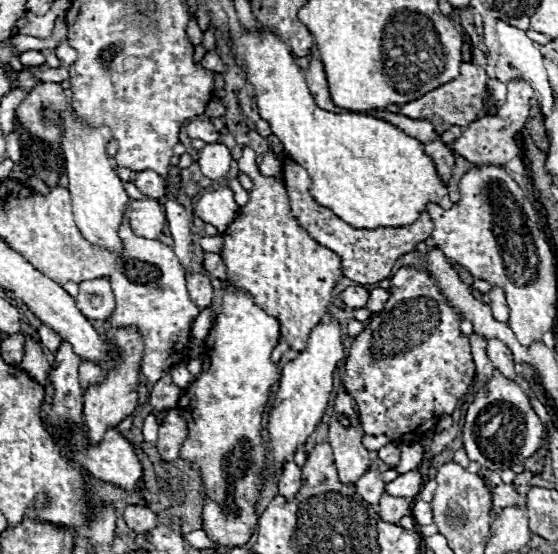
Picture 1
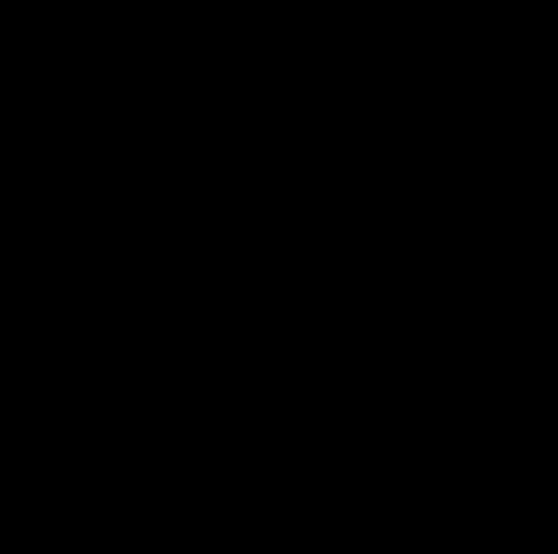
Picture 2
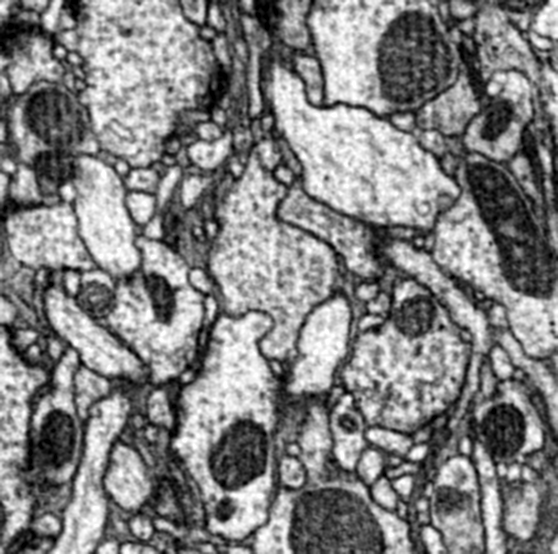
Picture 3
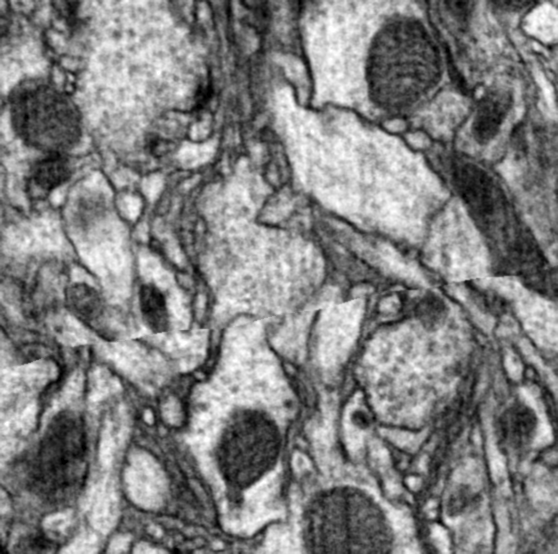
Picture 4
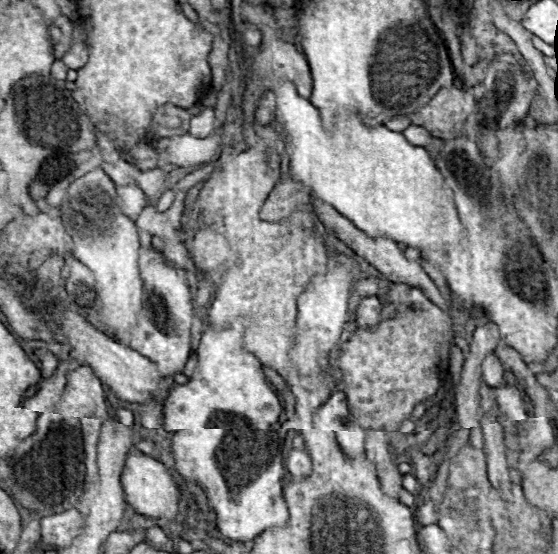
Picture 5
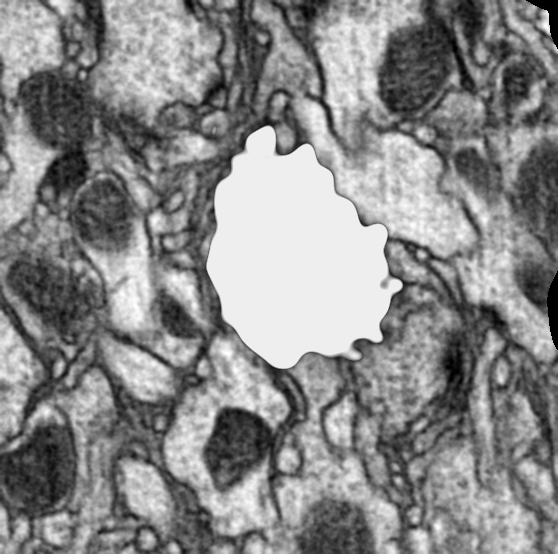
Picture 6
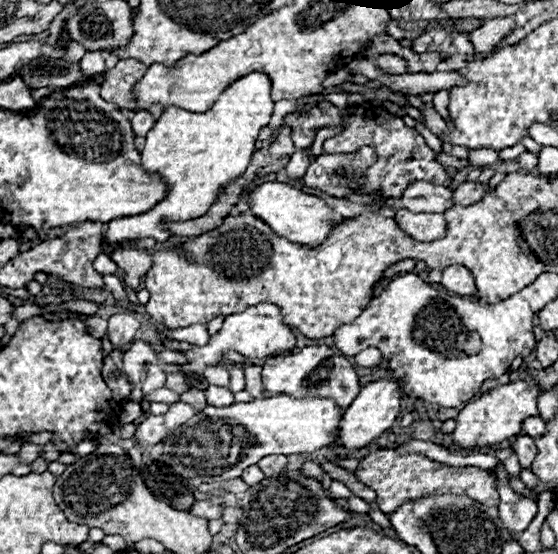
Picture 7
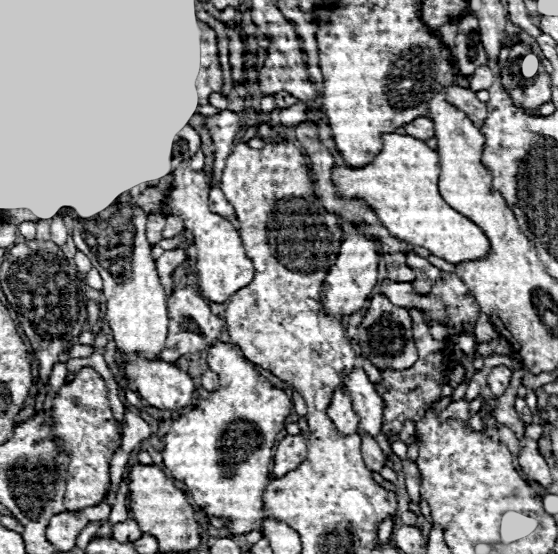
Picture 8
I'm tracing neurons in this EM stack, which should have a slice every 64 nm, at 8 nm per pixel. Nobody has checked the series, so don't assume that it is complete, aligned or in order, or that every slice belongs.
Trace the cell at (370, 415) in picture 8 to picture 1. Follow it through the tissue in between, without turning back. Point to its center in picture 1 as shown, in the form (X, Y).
(371, 488)

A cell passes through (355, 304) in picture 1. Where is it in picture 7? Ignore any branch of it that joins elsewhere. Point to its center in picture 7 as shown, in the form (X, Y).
(296, 167)

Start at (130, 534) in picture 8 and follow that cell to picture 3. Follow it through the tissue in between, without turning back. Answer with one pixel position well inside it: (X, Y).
(107, 552)

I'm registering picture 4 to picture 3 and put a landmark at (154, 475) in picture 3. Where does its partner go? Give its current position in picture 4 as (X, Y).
(165, 472)

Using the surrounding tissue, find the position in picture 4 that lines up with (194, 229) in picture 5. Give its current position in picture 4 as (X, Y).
(193, 232)

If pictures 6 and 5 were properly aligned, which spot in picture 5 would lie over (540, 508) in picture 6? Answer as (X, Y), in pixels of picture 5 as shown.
(550, 508)

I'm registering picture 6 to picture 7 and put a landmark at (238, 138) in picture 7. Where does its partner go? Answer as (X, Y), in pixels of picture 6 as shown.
(415, 227)

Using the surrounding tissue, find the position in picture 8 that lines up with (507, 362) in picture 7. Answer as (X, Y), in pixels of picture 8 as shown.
(209, 510)

